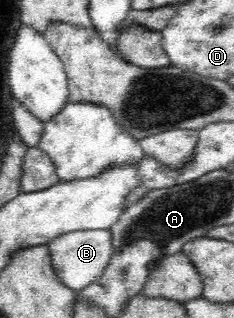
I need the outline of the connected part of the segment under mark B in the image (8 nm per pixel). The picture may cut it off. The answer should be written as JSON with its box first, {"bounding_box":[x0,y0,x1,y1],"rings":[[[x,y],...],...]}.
{"bounding_box":[47,229,114,292],"rings":[[[110,229],[67,232],[53,238],[47,245],[50,251],[52,268],[58,278],[62,281],[62,284],[77,292],[102,276],[114,254]]]}

